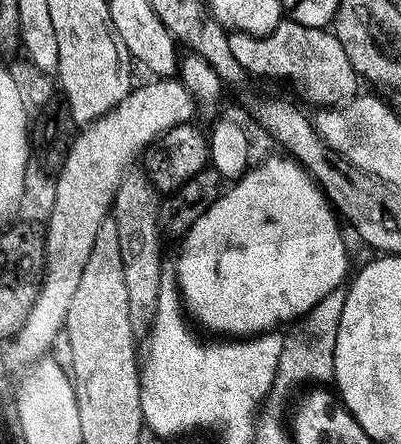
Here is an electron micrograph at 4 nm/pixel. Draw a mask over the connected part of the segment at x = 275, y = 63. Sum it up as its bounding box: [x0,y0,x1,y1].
[228,20,358,108]

